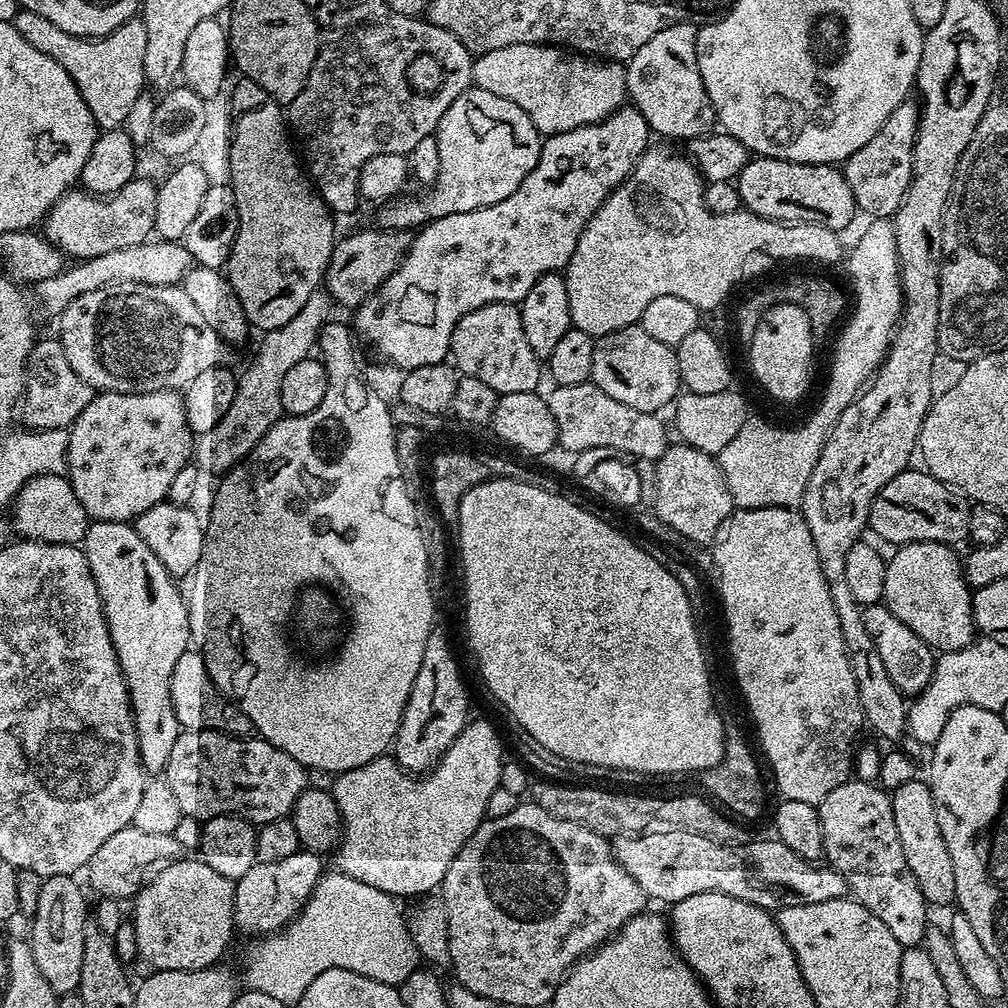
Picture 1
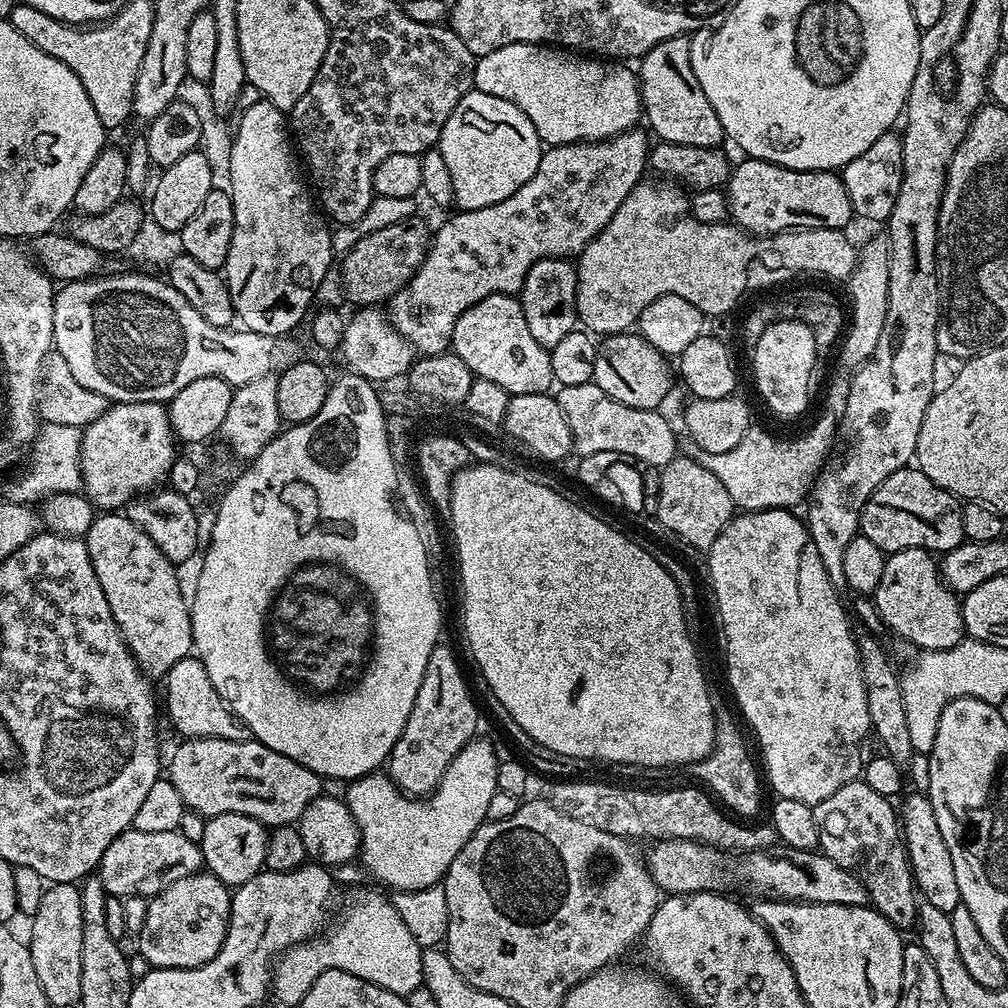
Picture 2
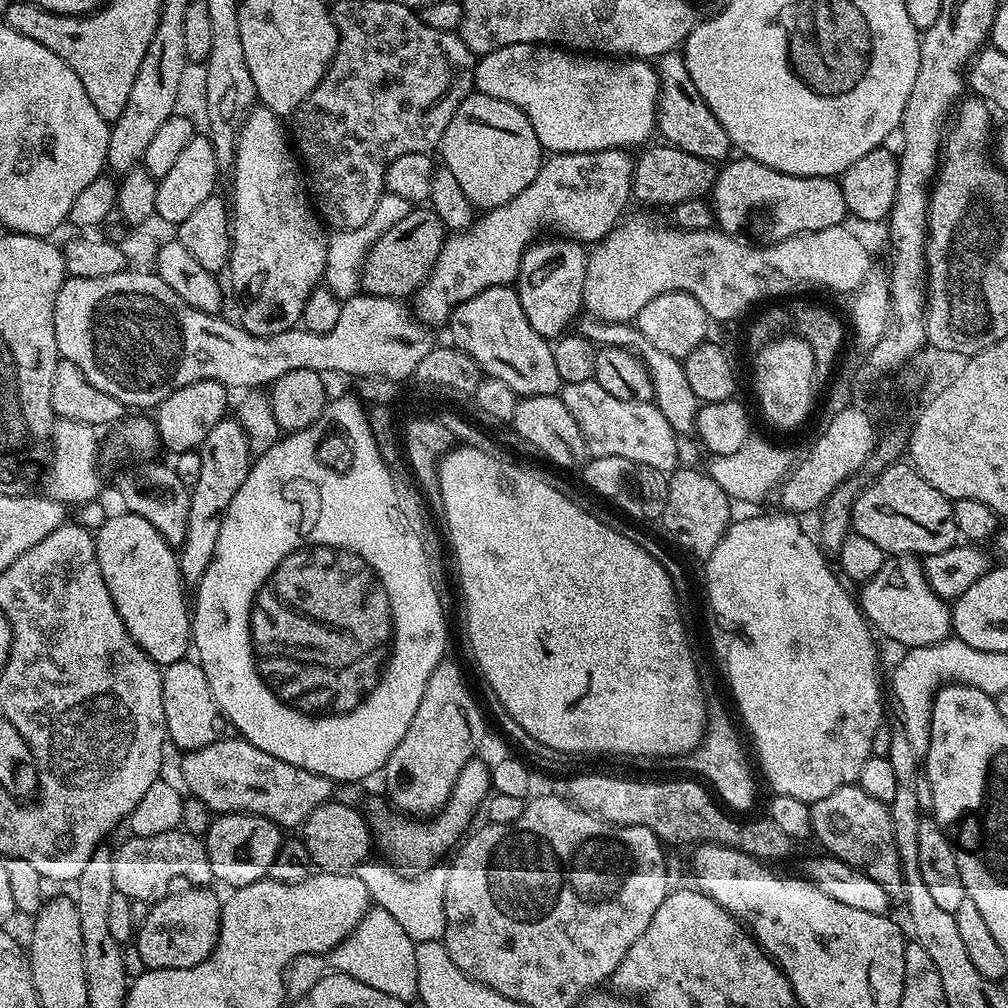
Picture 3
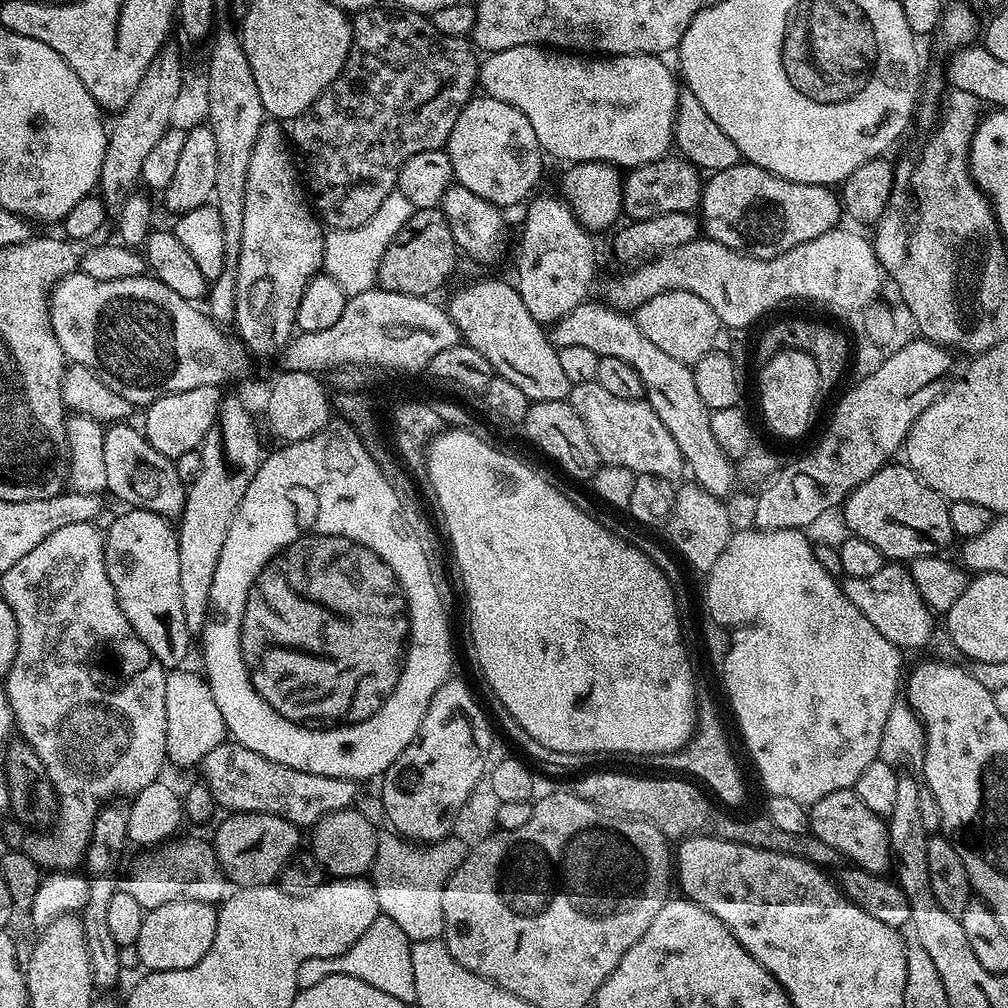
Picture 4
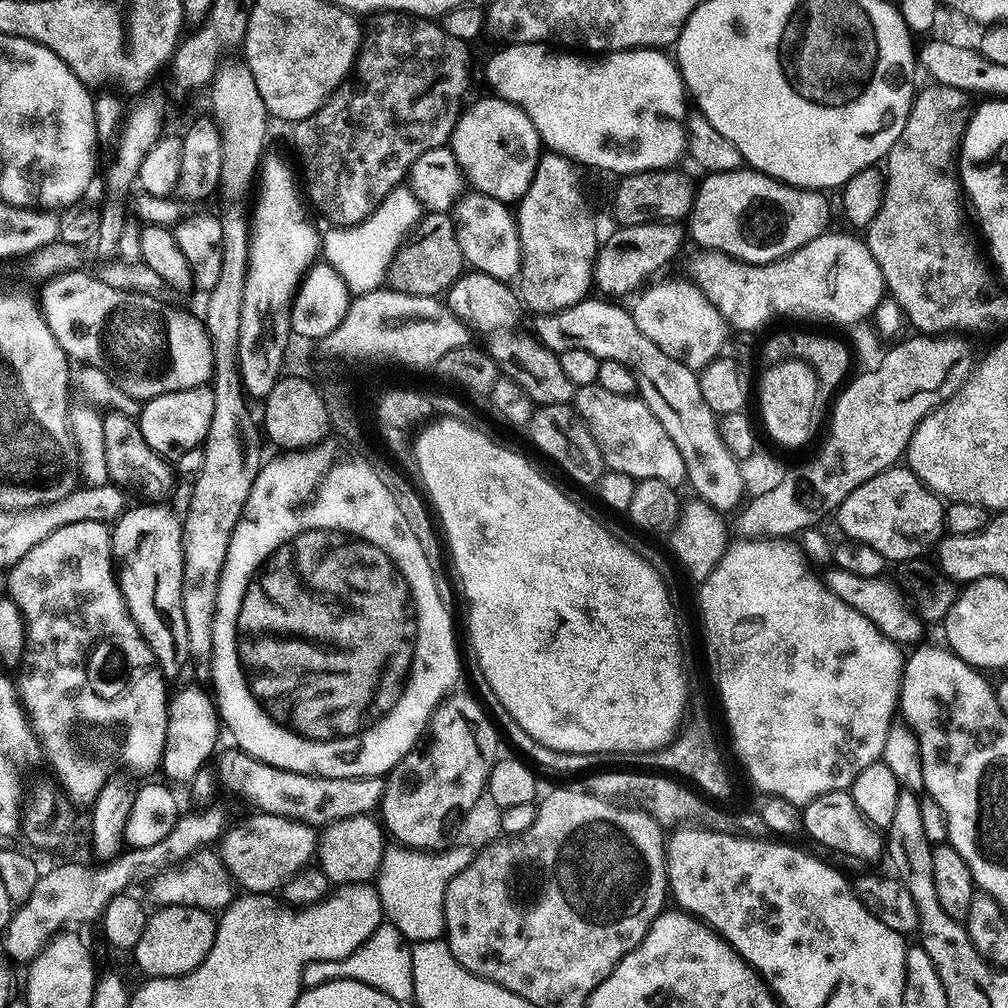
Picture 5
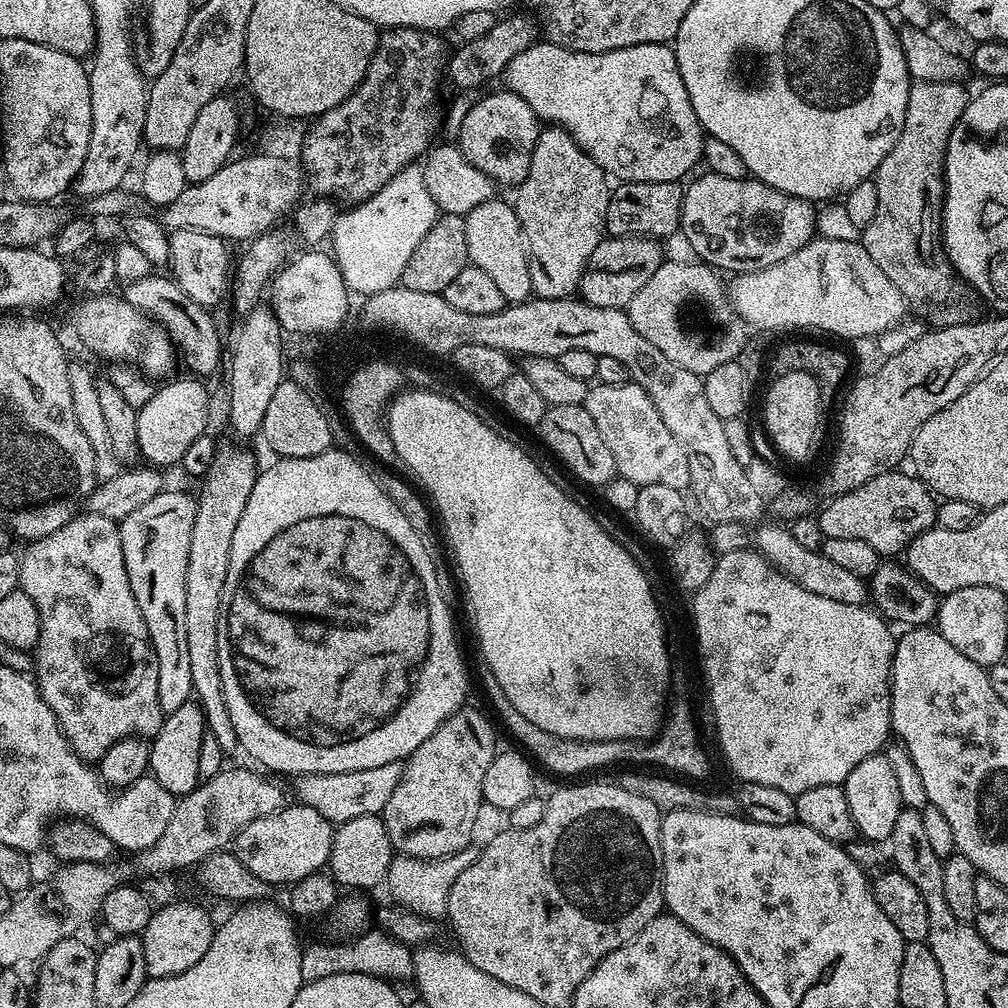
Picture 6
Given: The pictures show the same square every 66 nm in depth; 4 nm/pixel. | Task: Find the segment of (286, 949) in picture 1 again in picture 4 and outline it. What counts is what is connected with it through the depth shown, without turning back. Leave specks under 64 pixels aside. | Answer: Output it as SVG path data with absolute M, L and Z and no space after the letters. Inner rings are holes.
M381 914L374 922L374 926L370 926L370 930L366 930L366 934L362 934L362 938L358 938L358 942L354 942L354 946L350 946L350 950L346 950L341 956L329 960L310 958L302 962L298 984L300 988L309 988L318 986L318 982L322 982L322 978L327 976L349 976L374 986L374 990L382 990L385 994L398 998L398 1002L406 1006L412 1006L416 1004L416 996L414 970L410 966L411 949L412 941L408 939L402 927L390 917Z

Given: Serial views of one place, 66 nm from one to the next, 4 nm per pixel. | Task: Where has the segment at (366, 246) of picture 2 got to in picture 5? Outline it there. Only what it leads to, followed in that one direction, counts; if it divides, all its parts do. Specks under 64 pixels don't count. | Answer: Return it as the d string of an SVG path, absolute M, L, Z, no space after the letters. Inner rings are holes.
M425 211L420 223L396 251L388 267L387 283L398 292L415 296L435 296L447 293L448 288L465 271L466 263L455 237L455 222L447 212Z

